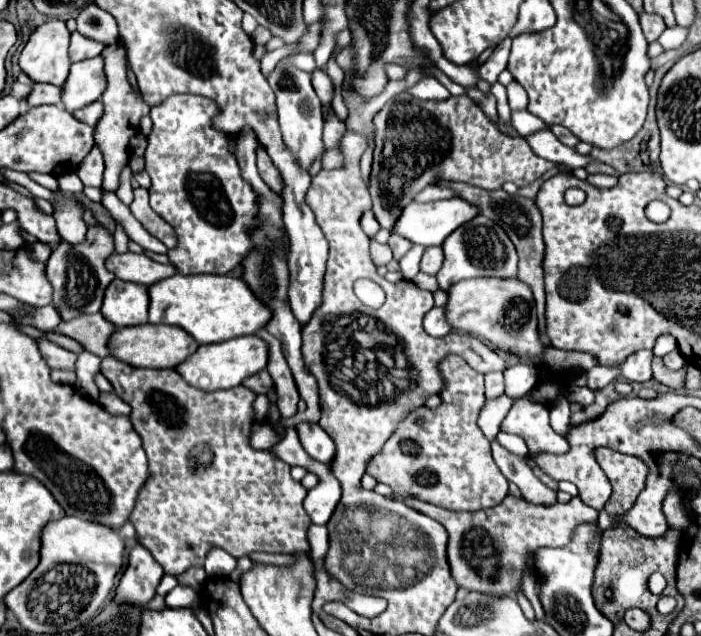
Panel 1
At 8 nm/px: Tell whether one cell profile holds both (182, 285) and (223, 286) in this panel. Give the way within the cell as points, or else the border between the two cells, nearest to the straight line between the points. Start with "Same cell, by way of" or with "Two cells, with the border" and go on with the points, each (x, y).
Same cell, by way of (191, 291)

